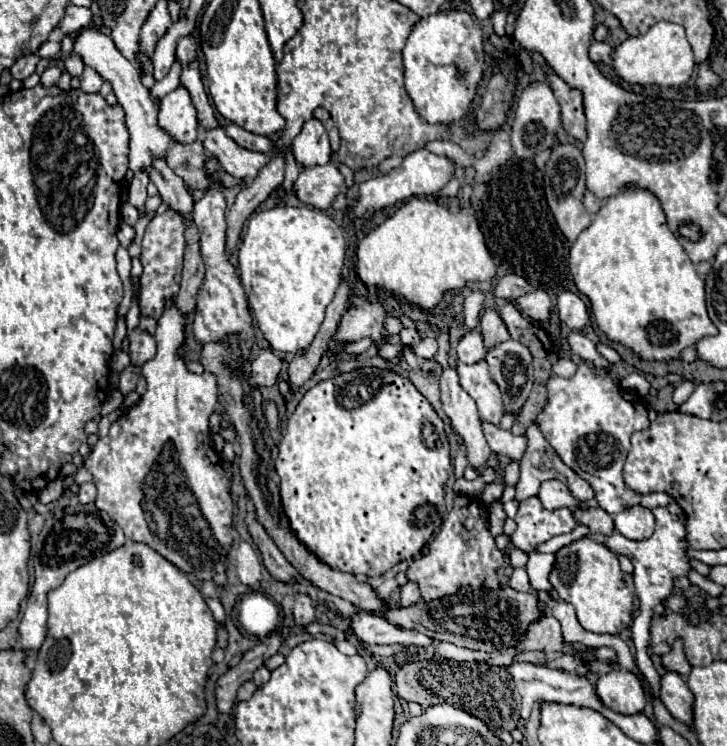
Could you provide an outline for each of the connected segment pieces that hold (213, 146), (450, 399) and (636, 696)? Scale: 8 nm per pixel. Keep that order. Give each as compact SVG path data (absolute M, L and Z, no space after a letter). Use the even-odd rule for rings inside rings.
M224 128L208 130L206 140L204 140L204 148L206 148L208 154L218 158L218 162L222 164L222 168L230 176L234 176L238 180L256 178L260 168L266 166L272 160L270 154L250 152L246 148L240 148L232 138L226 136Z
M456 368L442 370L440 392L442 392L442 408L452 422L452 428L466 442L470 464L474 468L486 466L486 460L490 456L490 448L488 448L488 442L484 440L484 434L480 428L478 408L476 408L476 402L460 386Z
M612 670L602 674L596 682L600 700L620 714L638 714L646 706L646 692L636 674L626 670Z

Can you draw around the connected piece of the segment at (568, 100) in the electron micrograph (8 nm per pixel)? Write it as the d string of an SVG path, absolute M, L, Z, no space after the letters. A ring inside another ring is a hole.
M550 72L550 88L560 104L560 116L564 130L576 140L586 140L586 116L582 106L582 96L578 90L568 88L568 84L554 72Z

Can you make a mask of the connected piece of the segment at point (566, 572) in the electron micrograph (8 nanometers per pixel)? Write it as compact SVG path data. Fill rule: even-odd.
M590 536L574 540L572 544L556 552L556 564L550 572L550 584L560 600L570 602L576 608L578 620L584 630L596 634L618 634L632 622L634 580L620 570L618 556L604 544L598 544Z

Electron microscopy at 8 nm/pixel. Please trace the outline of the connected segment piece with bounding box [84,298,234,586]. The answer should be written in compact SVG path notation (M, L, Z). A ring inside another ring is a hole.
M168 298L166 300L166 306L164 306L164 312L162 316L158 318L158 328L156 328L156 356L148 362L144 362L142 366L142 374L148 382L146 386L146 392L140 396L138 404L132 406L126 414L122 414L112 426L110 426L110 432L106 438L100 438L96 442L96 446L90 450L90 454L84 458L84 468L92 474L92 482L98 490L96 494L96 508L108 512L108 516L112 516L112 520L116 520L116 524L120 524L120 528L124 528L124 534L126 538L134 540L134 542L144 542L148 544L150 548L154 548L156 552L160 552L164 558L168 558L172 564L176 564L182 572L188 572L192 574L194 578L198 580L212 580L216 586L224 586L224 580L226 580L226 554L228 550L232 548L232 514L234 514L234 502L232 502L232 494L230 494L230 480L224 476L224 468L222 468L222 462L212 446L212 440L210 440L210 430L208 430L208 418L214 410L218 410L218 388L216 388L216 376L212 376L210 372L204 372L204 374L194 374L188 370L186 366L186 360L180 358L180 348L186 346L186 328L188 328L188 316L182 314L178 308L176 308L176 300L174 298Z

